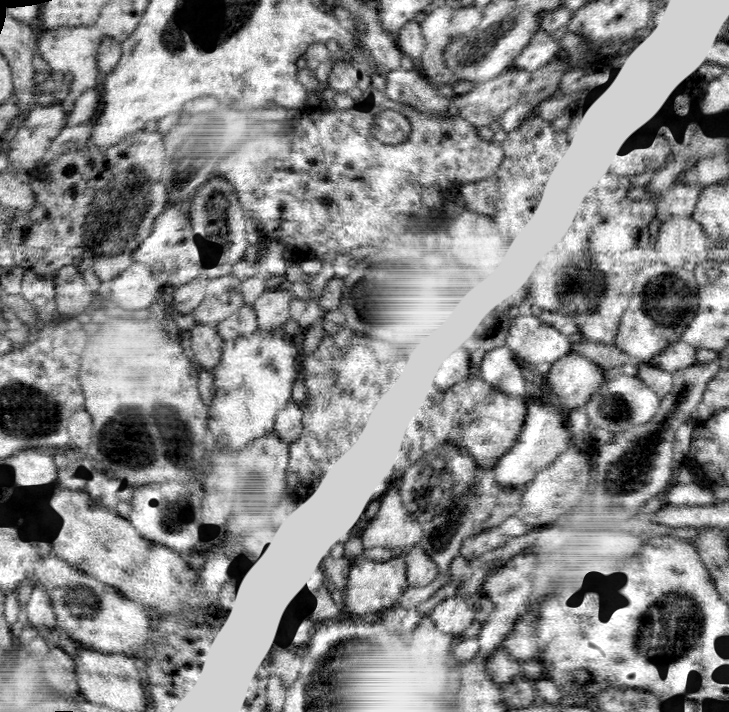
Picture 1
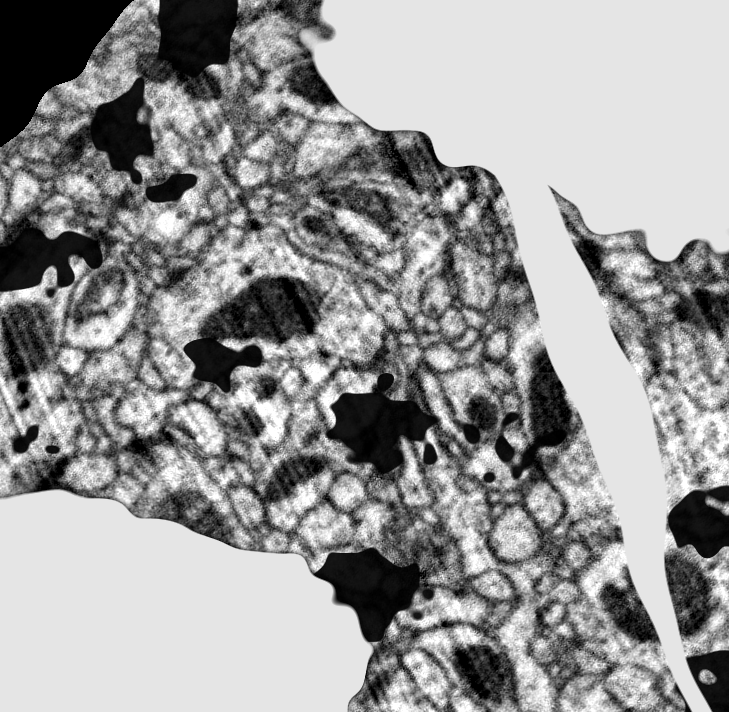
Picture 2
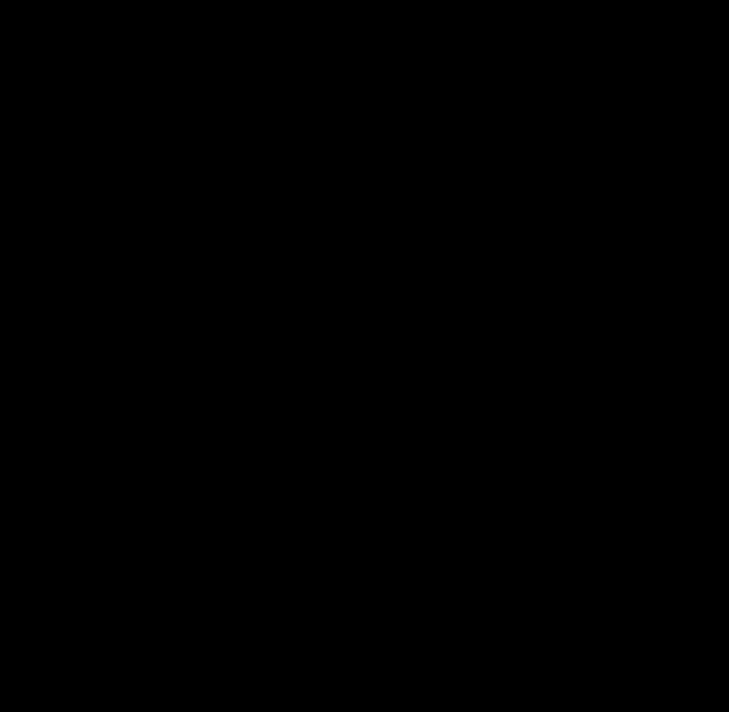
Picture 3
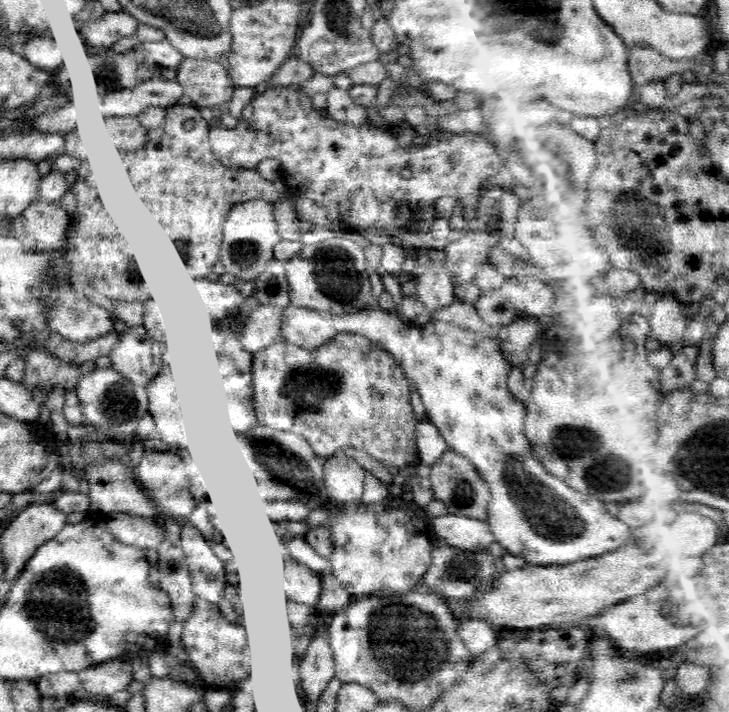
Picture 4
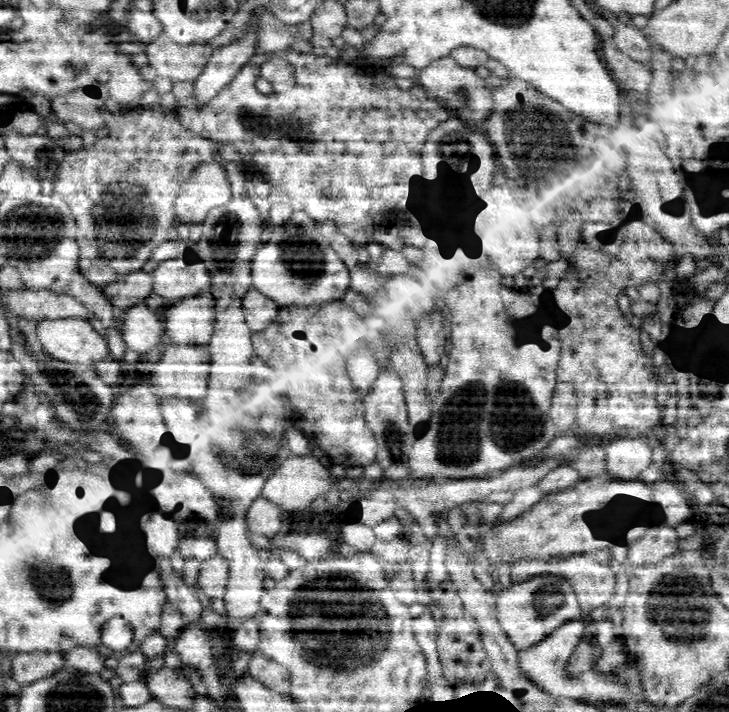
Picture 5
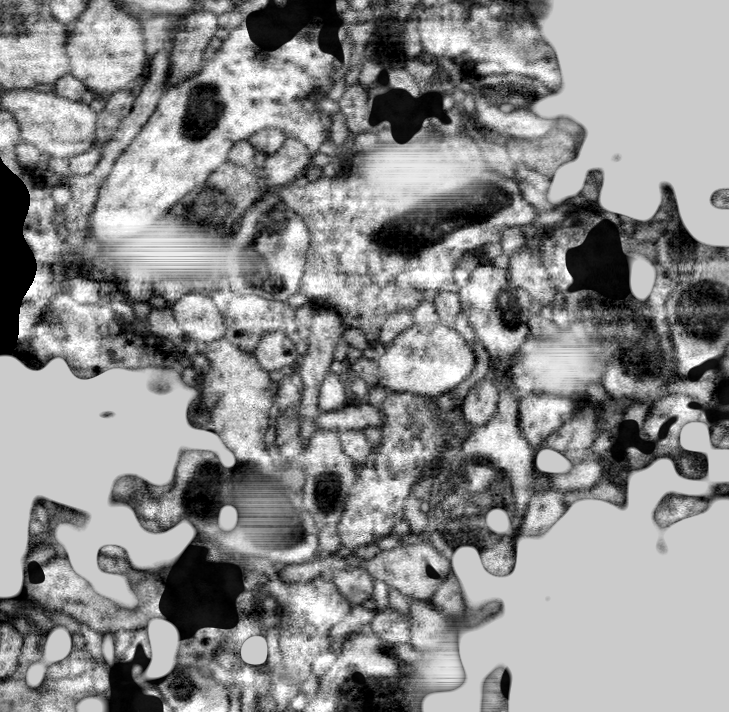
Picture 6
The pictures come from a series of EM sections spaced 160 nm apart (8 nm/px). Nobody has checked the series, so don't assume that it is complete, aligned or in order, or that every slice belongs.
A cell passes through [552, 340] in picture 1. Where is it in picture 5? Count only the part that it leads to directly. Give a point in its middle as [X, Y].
[183, 276]

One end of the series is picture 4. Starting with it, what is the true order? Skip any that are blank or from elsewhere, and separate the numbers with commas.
4, 1, 5, 6, 2

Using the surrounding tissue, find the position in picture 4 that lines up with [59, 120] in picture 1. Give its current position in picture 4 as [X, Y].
[692, 115]

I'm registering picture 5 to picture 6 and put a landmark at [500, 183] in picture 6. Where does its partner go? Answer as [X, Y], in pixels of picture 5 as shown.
[229, 101]

